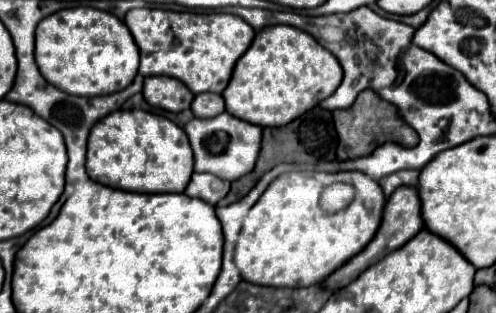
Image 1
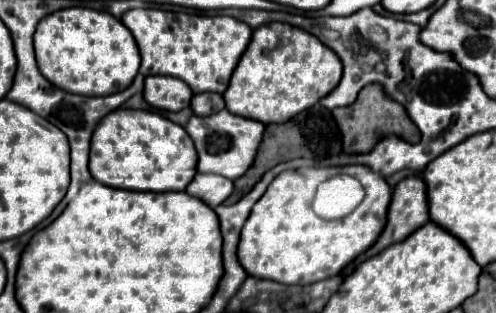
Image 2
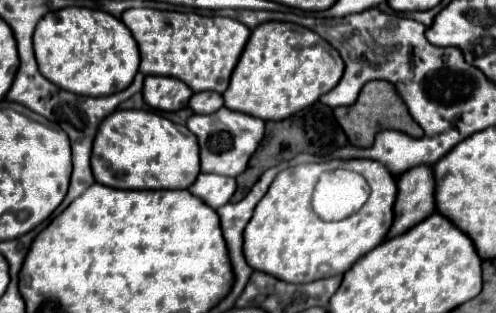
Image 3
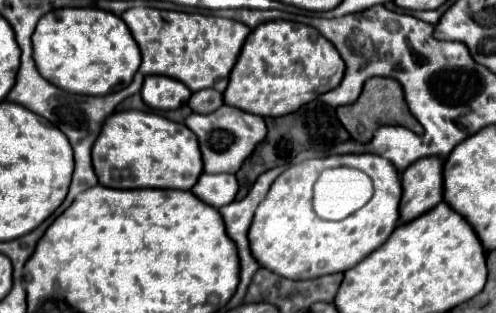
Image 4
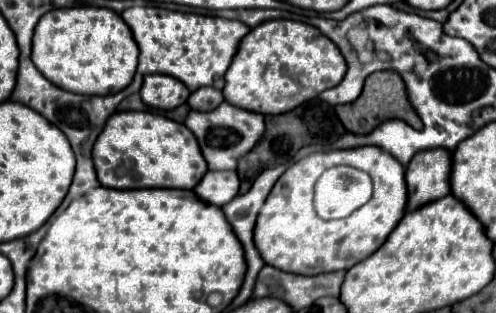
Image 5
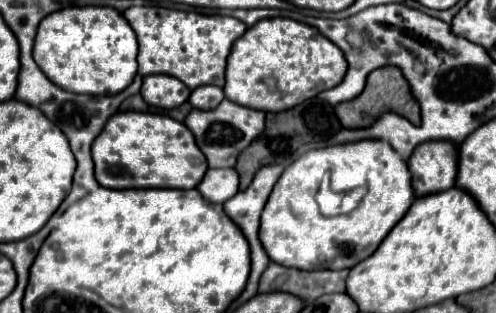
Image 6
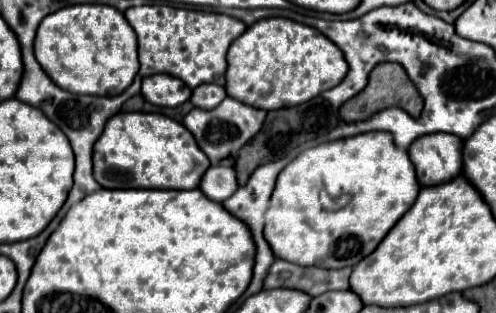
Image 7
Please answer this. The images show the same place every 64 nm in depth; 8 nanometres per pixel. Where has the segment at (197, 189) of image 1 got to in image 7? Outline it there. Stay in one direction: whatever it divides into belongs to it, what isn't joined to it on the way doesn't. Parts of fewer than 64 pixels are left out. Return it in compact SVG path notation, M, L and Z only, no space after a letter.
M212 166L206 170L200 182L200 190L214 202L224 202L228 196L232 196L238 190L236 172L234 168L226 166Z

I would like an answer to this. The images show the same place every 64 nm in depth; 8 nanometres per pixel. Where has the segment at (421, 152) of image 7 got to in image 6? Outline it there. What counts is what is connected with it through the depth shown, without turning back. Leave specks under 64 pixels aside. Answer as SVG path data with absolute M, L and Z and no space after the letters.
M420 144L408 160L412 174L414 196L422 198L428 194L438 194L454 186L458 172L458 152L452 144Z

